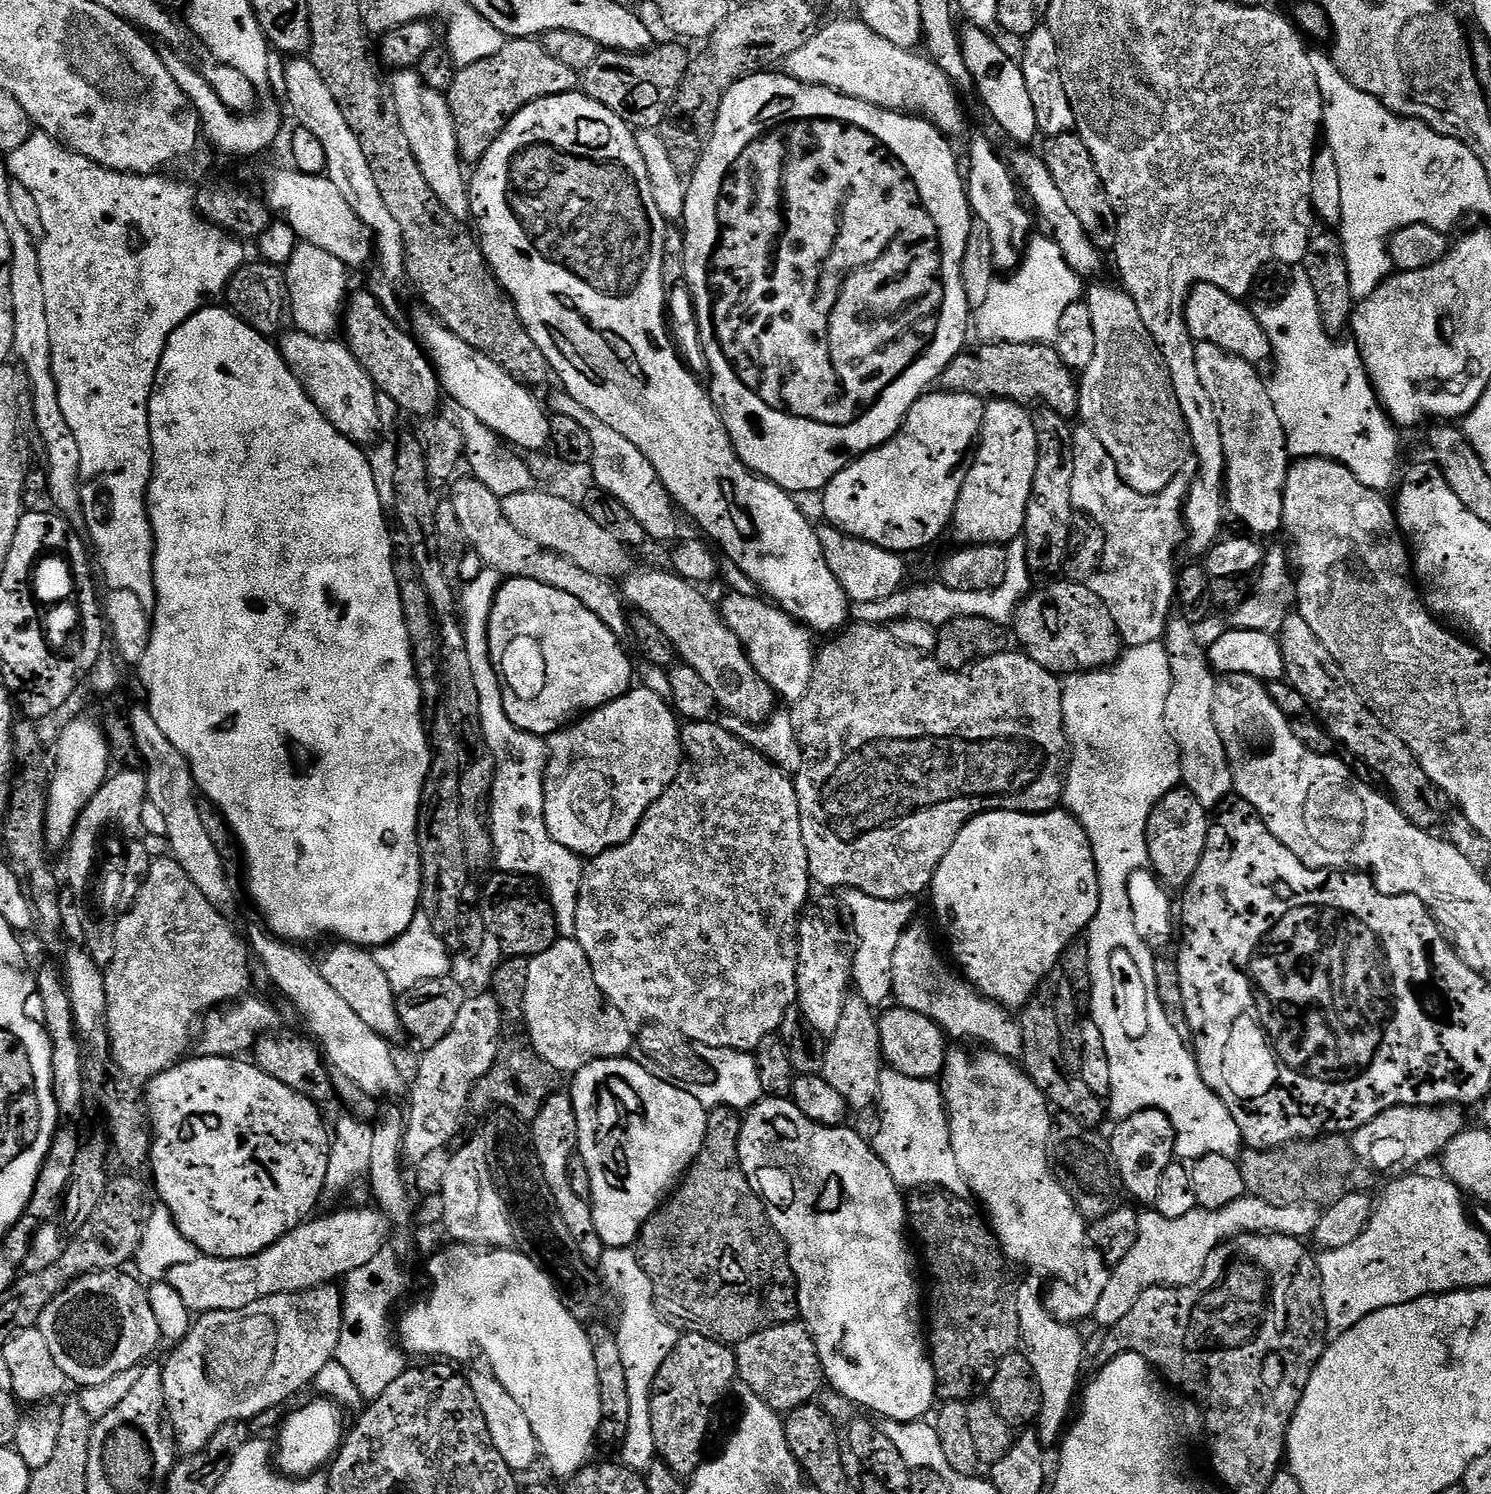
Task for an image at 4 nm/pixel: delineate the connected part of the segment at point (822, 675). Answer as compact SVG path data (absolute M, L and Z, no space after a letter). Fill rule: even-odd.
M852 622L840 635L817 651L816 670L810 686L790 708L794 730L801 744L801 768L794 773L794 783L802 818L802 842L806 846L808 875L815 883L817 880L824 890L851 890L883 900L916 898L919 892L927 893L931 889L942 858L946 858L950 846L954 846L954 838L958 838L960 831L974 817L984 812L1051 812L1063 801L1070 745L1068 731L1064 729L1064 686L1061 677L1038 666L1038 662L1020 650L1005 650L979 660L963 672L950 672L936 661L935 655L899 644L887 627Z

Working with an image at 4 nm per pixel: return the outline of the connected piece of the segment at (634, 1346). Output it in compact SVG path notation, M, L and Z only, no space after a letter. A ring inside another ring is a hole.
M635 1247L605 1248L598 1265L598 1275L607 1291L620 1307L620 1328L615 1329L618 1350L622 1350L622 1362L626 1369L626 1386L630 1393L630 1426L626 1426L626 1438L619 1445L619 1463L638 1473L645 1473L650 1465L657 1463L654 1426L650 1422L652 1383L662 1370L662 1362L674 1350L678 1339L677 1329L661 1316L654 1302L654 1290L646 1270L642 1270Z

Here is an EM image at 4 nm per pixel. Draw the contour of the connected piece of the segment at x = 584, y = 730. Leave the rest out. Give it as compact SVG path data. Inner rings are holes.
M636 686L622 698L587 713L567 728L547 737L544 817L550 838L581 858L597 856L629 840L646 810L662 798L678 774L680 761L684 759L684 746L680 743L681 727L681 721L665 697L643 686Z

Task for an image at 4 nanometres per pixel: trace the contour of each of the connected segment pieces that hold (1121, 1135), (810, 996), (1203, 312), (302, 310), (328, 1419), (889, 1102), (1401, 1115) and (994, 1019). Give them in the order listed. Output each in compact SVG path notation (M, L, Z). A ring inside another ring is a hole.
M1147 1108L1138 1114L1127 1116L1126 1119L1119 1121L1115 1127L1116 1129L1113 1130L1112 1136L1110 1135L1110 1151L1112 1153L1112 1162L1123 1191L1125 1188L1137 1200L1137 1202L1135 1201L1137 1205L1155 1205L1162 1174L1166 1170L1166 1166L1174 1163L1174 1157L1176 1156L1176 1131L1170 1122L1170 1118L1166 1118L1166 1114L1162 1114L1157 1108Z
M805 911L796 931L796 1004L817 1036L827 1038L834 1034L834 1030L838 1030L842 1006L846 1006L848 995L849 961L841 954L838 942L830 938L830 930L826 930L826 922L821 918L819 911Z
M1196 284L1184 307L1186 326L1196 344L1213 344L1246 362L1263 366L1273 359L1272 343L1266 330L1262 330L1259 315L1244 303L1243 299L1226 294L1226 290L1213 284Z
M297 243L294 254L283 265L284 277L288 283L288 297L292 307L292 324L295 331L305 332L323 340L335 337L342 328L342 313L350 295L348 275L350 269L334 254L318 250L313 244Z
M316 1398L313 1404L308 1404L305 1408L300 1408L297 1412L288 1412L278 1428L280 1445L277 1443L274 1448L274 1460L279 1471L293 1478L319 1473L340 1450L346 1435L343 1415L345 1416L345 1413L340 1405L327 1398Z
M891 1070L881 1071L880 1095L878 1109L880 1108L880 1129L876 1132L874 1147L878 1158L890 1170L894 1182L904 1190L943 1190L951 1192L953 1196L967 1197L969 1195L968 1183L960 1175L956 1159L950 1146L950 1130L948 1129L948 1110L944 1106L944 1093L936 1080L915 1080L903 1076L900 1072Z
M1398 1106L1378 1114L1378 1118L1367 1120L1361 1128L1351 1133L1352 1149L1363 1164L1368 1165L1373 1173L1416 1170L1419 1164L1441 1155L1444 1147L1455 1136L1465 1131L1464 1116L1456 1106L1433 1106L1415 1108ZM1399 1168L1404 1168L1400 1169Z
M913 922L898 938L892 959L892 994L895 1003L906 1010L926 1014L944 1031L945 1037L956 1042L977 1040L987 1051L1009 1058L1023 1057L1022 1034L1013 1013L977 992L953 965L940 957L932 932L924 924Z

